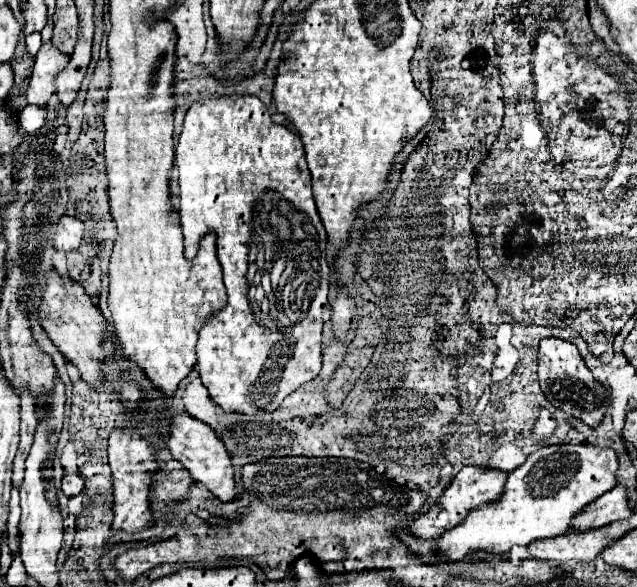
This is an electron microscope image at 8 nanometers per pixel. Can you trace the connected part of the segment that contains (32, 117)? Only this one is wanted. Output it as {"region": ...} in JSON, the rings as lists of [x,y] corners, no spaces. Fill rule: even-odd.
{"region":[[[26,105],[20,113],[20,125],[26,133],[34,133],[42,129],[44,121],[46,121],[46,107],[40,109],[40,105]]]}

